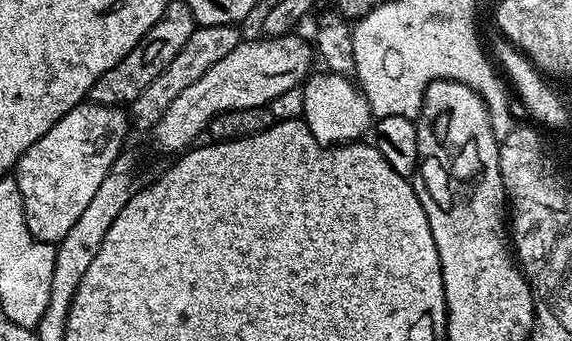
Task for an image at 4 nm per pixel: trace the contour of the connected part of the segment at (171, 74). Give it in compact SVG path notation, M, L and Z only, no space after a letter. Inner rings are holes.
M232 24L194 27L191 38L187 38L187 43L183 45L183 50L179 50L179 54L171 58L171 66L167 66L167 70L163 70L163 74L159 74L159 78L155 78L155 82L151 82L151 86L147 86L147 90L143 90L139 98L135 98L131 106L132 127L152 130L163 118L167 106L171 106L171 102L175 102L175 98L179 98L179 94L183 94L183 90L187 90L191 82L195 82L195 78L203 78L203 74L207 74L207 70L211 70L211 66L215 66L219 58L235 50L235 46L243 39L241 30Z

